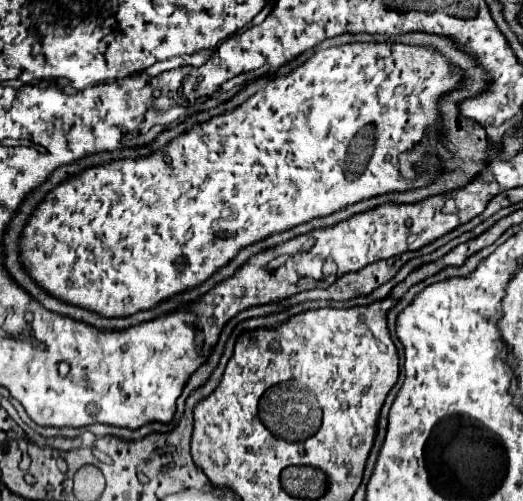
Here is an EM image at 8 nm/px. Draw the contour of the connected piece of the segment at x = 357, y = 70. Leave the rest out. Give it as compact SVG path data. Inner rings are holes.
M347 44L341 48L329 48L316 51L313 58L309 58L301 68L290 72L270 73L253 82L263 82L251 98L235 108L233 112L225 112L209 122L203 122L195 128L191 128L187 134L175 138L169 146L157 150L149 158L139 160L119 160L113 164L103 164L91 170L85 170L77 174L75 178L63 182L57 186L43 204L35 210L31 220L25 226L23 242L21 242L21 260L31 274L31 278L51 292L53 296L73 302L77 306L95 310L103 316L129 316L139 310L153 308L155 304L167 300L169 296L199 286L205 282L217 268L225 266L243 246L253 244L257 240L263 240L275 232L293 228L297 224L309 222L317 216L327 216L335 210L345 208L347 204L385 194L395 190L409 190L417 186L409 186L409 182L401 176L399 170L399 154L405 150L411 150L415 144L421 142L425 128L433 124L437 116L437 100L453 90L459 84L459 76L451 74L449 62L429 50L429 48L417 48L408 44Z

